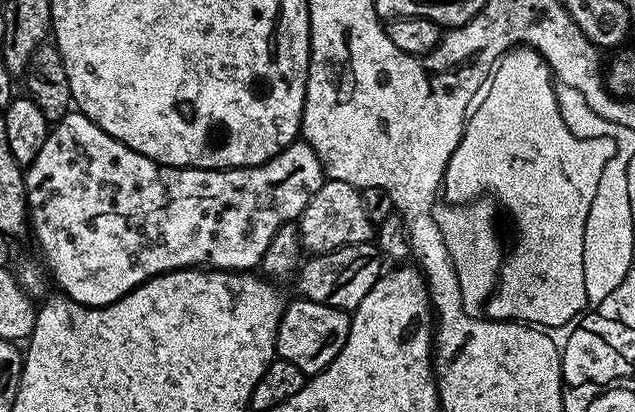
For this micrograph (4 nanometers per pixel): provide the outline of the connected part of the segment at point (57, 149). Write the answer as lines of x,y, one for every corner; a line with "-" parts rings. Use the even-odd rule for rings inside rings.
78,111
66,113
60,121
50,126
45,144
41,146
37,159
33,159
33,163
26,166
25,176
30,232
33,237
35,233
36,239
39,240
43,261
51,268
56,283
63,288
60,290
82,305
111,305
137,286
145,284
150,277
160,277
163,273
172,273
175,269
206,267
232,271
254,270
262,262
265,247
269,247
269,239
277,235
280,227
294,222
302,215
306,204
313,198
313,195
317,194
325,180
323,164
319,162
315,148
302,139
294,141
288,149
280,149
279,154
265,163
251,165
247,169
175,169
172,165
158,165
153,159
125,147
125,143
101,131
97,123
93,123
85,114

